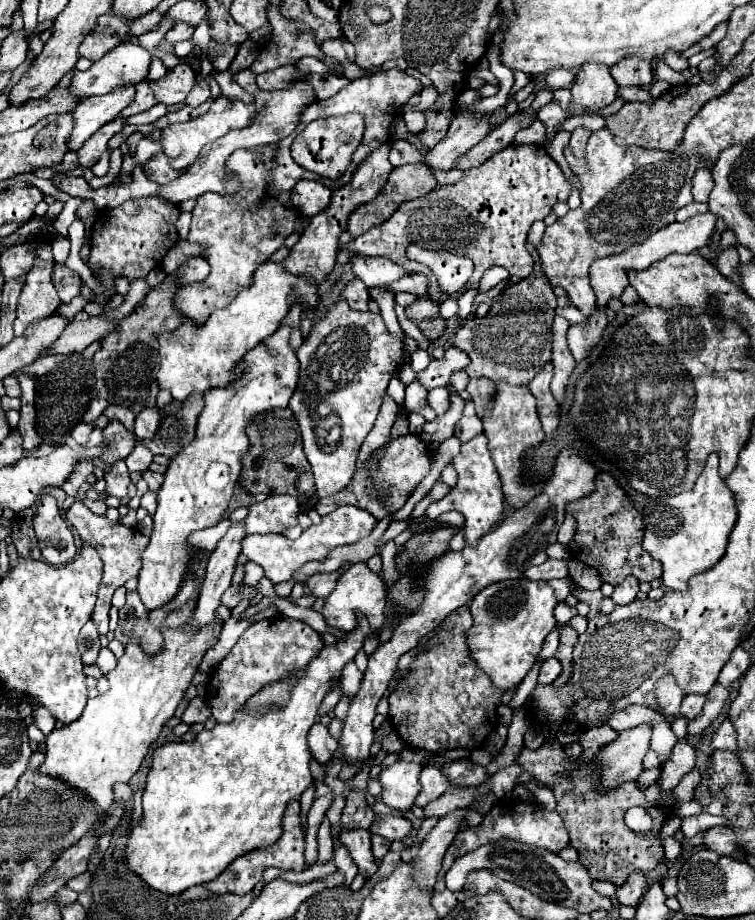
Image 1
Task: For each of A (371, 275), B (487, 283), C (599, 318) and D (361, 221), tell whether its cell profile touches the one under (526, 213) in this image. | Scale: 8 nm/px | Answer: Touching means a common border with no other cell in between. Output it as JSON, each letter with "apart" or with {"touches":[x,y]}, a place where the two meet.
{"A":{"touches":[382,257]},"B":{"touches":[488,268]},"C":"apart","D":{"touches":[394,210]}}

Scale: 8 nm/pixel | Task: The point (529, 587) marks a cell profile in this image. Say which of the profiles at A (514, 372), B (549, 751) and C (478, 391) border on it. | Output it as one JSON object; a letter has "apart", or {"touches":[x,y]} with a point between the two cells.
{"A":"apart","B":"apart","C":"apart"}

